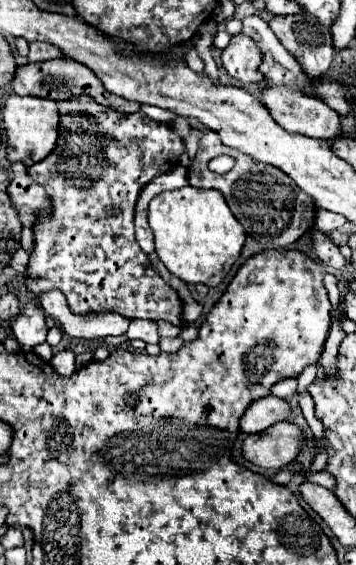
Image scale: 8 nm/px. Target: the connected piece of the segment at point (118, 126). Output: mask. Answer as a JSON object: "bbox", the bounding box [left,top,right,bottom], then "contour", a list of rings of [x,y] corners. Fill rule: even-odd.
{"bbox":[27,96,185,326],"contour":[[[87,96],[57,104],[61,112],[61,138],[57,140],[57,148],[45,160],[29,168],[29,176],[37,184],[45,186],[53,204],[51,214],[39,220],[33,228],[35,250],[27,266],[27,276],[39,278],[29,280],[29,290],[39,296],[39,290],[59,288],[65,294],[73,314],[115,312],[129,320],[167,320],[171,324],[183,326],[181,300],[177,292],[151,266],[133,232],[133,216],[139,192],[153,178],[177,166],[179,156],[185,150],[183,140],[167,124],[155,122],[143,112],[135,112],[133,116],[121,114],[101,104],[93,104],[93,100]]]}

